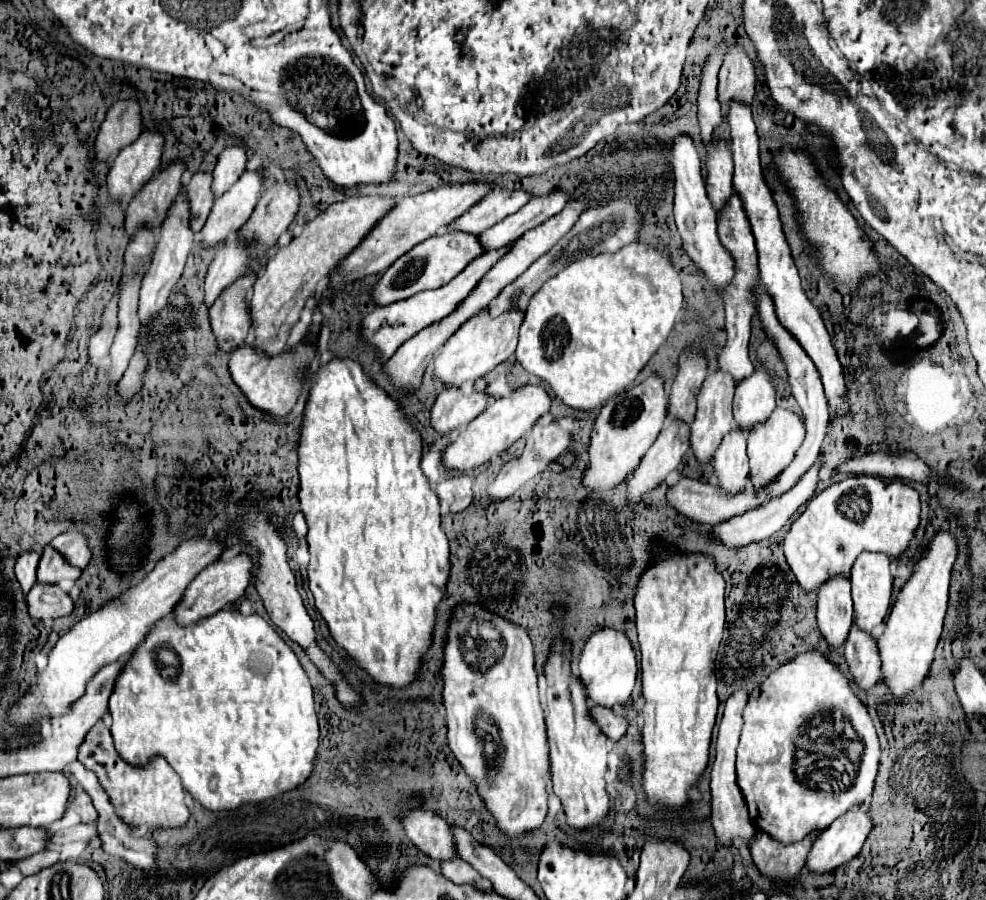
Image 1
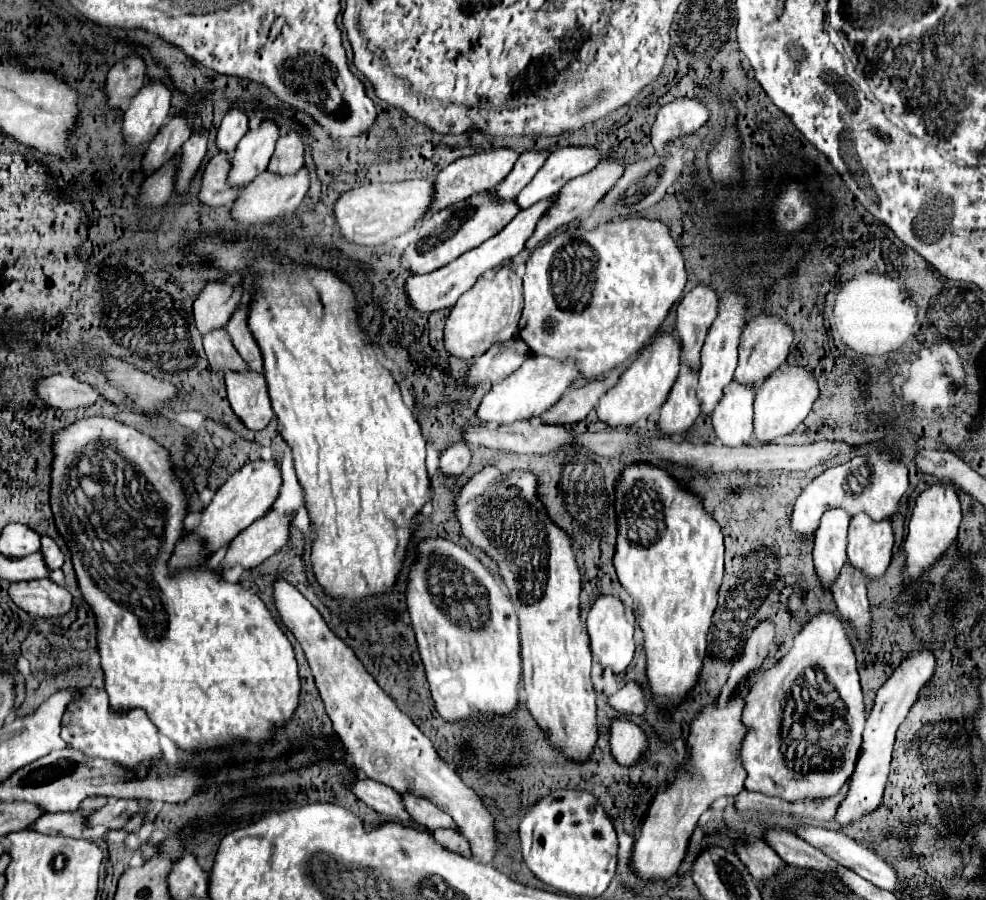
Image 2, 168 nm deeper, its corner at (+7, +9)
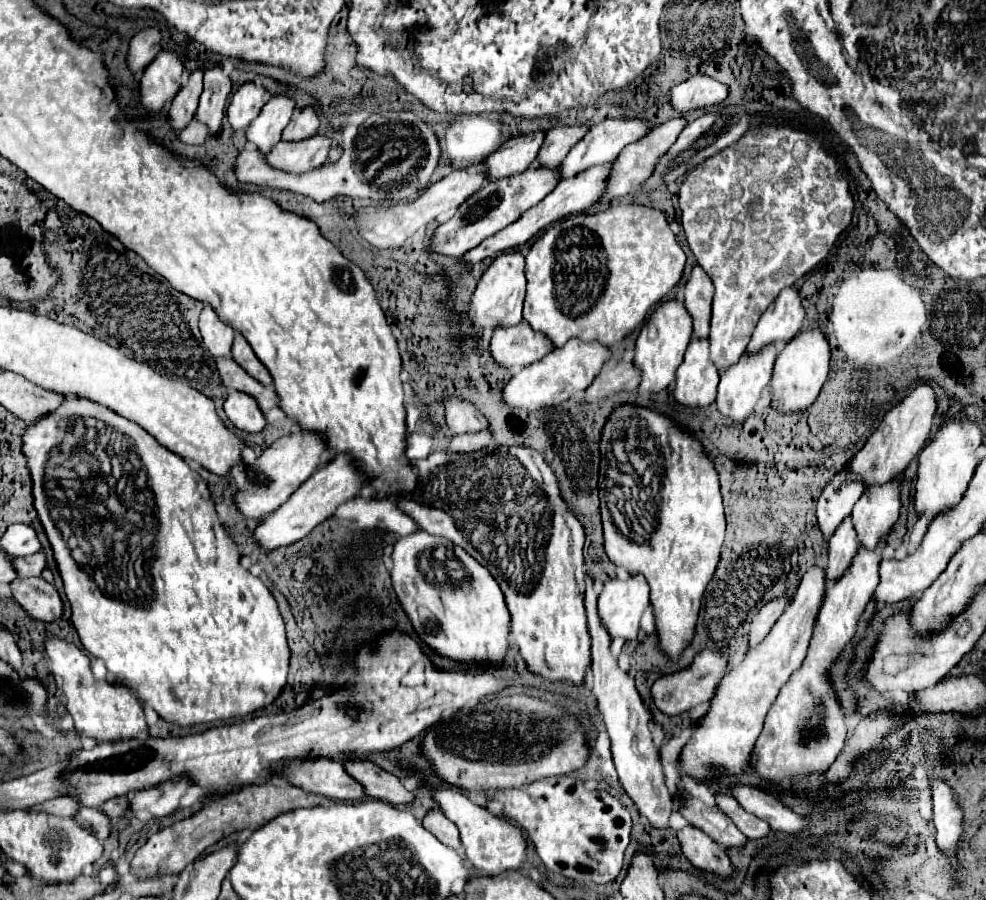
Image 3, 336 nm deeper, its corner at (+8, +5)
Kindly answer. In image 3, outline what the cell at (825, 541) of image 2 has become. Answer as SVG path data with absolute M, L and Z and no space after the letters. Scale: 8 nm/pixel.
M844 466L830 478L830 482L824 486L818 498L818 524L826 540L830 540L838 524L852 512L862 492L864 492L862 476L852 474L848 466Z

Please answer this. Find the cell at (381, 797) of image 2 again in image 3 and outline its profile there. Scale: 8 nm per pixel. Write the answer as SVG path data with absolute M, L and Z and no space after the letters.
M302 760L302 764L290 764L280 778L308 792L332 796L334 800L366 798L362 786L344 772L338 760Z

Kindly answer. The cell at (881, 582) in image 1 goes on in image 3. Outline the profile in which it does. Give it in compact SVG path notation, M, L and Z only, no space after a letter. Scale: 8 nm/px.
M904 474L894 476L894 480L882 486L870 486L864 490L860 500L852 508L854 528L858 532L858 542L874 550L880 538L892 530L900 514L900 484Z

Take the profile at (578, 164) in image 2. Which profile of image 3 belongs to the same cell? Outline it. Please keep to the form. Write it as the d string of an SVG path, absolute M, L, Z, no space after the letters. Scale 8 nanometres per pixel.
M606 118L606 120L602 120L600 124L592 126L592 130L562 160L562 164L560 164L562 178L576 176L578 172L582 172L586 168L592 168L592 166L614 160L622 152L624 146L628 146L630 142L640 140L642 136L646 136L646 130L652 130L652 128L654 128L654 124L646 118Z

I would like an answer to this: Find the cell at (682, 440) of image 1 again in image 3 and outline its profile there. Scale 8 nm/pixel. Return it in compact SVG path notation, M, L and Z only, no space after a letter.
M692 338L684 354L684 362L678 366L676 372L676 402L686 404L690 408L712 404L716 400L718 380L718 370L710 360L708 338Z

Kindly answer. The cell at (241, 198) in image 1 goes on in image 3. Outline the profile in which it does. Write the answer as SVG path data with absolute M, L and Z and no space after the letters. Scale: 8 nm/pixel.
M274 94L250 124L246 132L248 142L256 146L262 154L270 152L270 148L280 140L282 130L288 126L294 106L296 104L292 98L284 94Z

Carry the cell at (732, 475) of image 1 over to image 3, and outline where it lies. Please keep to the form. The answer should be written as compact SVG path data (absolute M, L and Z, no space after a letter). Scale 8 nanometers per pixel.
M766 344L766 348L758 352L744 352L738 364L732 364L730 368L726 368L726 372L720 374L716 404L724 416L728 416L734 422L744 422L754 412L754 406L760 400L762 390L770 386L770 376L772 376L776 354L778 354L776 344Z

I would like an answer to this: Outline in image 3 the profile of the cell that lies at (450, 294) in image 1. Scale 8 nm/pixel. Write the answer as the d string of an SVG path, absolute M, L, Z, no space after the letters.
M610 162L610 164L600 164L600 166L594 166L594 168L588 168L586 172L580 172L578 176L572 176L572 178L562 180L544 200L540 200L536 206L528 208L516 222L512 222L512 224L508 224L506 228L502 228L502 232L496 232L494 236L486 238L482 244L478 244L478 248L472 248L470 252L466 252L464 260L472 266L472 264L478 264L478 262L482 262L484 258L496 254L496 252L502 252L502 250L506 250L506 248L514 248L514 246L526 244L538 230L544 230L544 228L550 226L552 222L564 220L564 218L568 218L570 214L584 212L586 208L598 204L600 198L602 198L602 194L604 194L606 182L608 182L608 178L610 178L612 166L614 166L614 162Z

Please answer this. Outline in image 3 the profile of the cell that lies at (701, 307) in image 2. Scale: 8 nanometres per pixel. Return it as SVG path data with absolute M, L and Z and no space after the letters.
M694 266L690 278L684 286L684 302L694 320L696 338L706 338L710 332L712 296L714 296L714 284L712 284L710 276L700 266Z

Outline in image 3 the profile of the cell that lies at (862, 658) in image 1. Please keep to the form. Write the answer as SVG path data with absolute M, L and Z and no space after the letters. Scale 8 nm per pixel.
M846 516L846 520L842 520L842 524L834 530L834 536L828 540L828 546L830 546L830 550L828 550L830 562L826 568L828 580L836 580L850 566L854 554L858 552L858 538L856 536L858 534L854 532L852 518Z

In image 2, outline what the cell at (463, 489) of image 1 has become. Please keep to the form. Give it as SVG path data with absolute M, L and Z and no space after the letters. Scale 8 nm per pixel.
M455 444L447 448L439 460L441 474L445 478L459 478L471 462L471 450L465 444Z

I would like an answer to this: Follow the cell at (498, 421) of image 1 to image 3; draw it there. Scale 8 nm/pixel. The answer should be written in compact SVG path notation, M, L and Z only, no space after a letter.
M568 340L562 348L554 348L548 356L542 360L518 370L508 386L504 388L504 400L510 406L522 408L522 410L538 410L546 406L556 406L560 402L566 402L568 398L580 398L582 392L592 384L594 376L602 370L602 366L610 360L612 352L604 344L584 342L584 340Z

